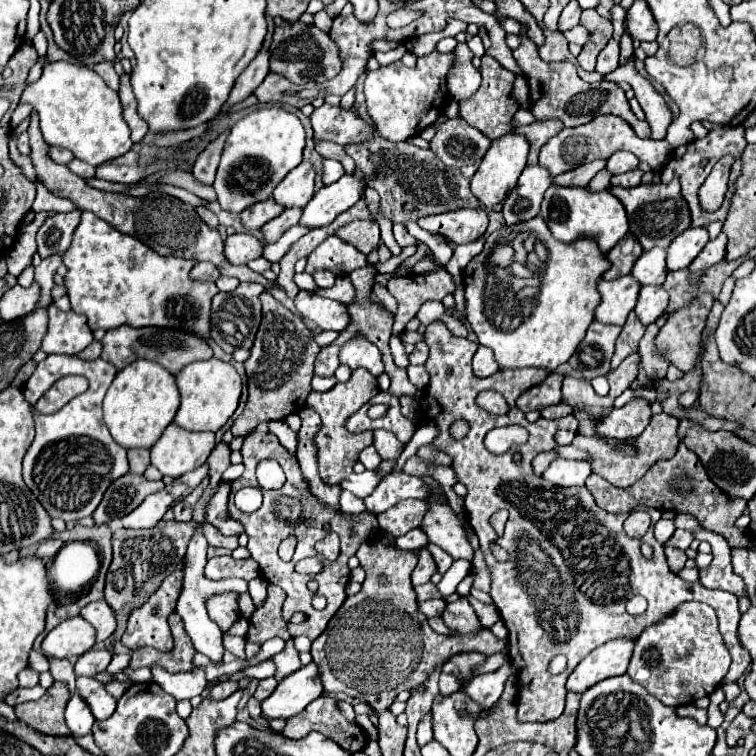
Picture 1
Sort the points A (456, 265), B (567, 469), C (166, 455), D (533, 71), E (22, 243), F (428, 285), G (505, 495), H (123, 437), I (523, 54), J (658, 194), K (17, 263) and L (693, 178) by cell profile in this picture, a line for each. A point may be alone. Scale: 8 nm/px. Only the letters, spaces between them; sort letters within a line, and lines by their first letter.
A
B
C
D I
E K
F
G
H
J
L

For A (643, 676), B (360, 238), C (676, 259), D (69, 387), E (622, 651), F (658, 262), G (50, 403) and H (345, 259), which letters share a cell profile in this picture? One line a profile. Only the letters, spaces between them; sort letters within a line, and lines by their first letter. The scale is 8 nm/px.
A
B
C
D G
E
F
H

